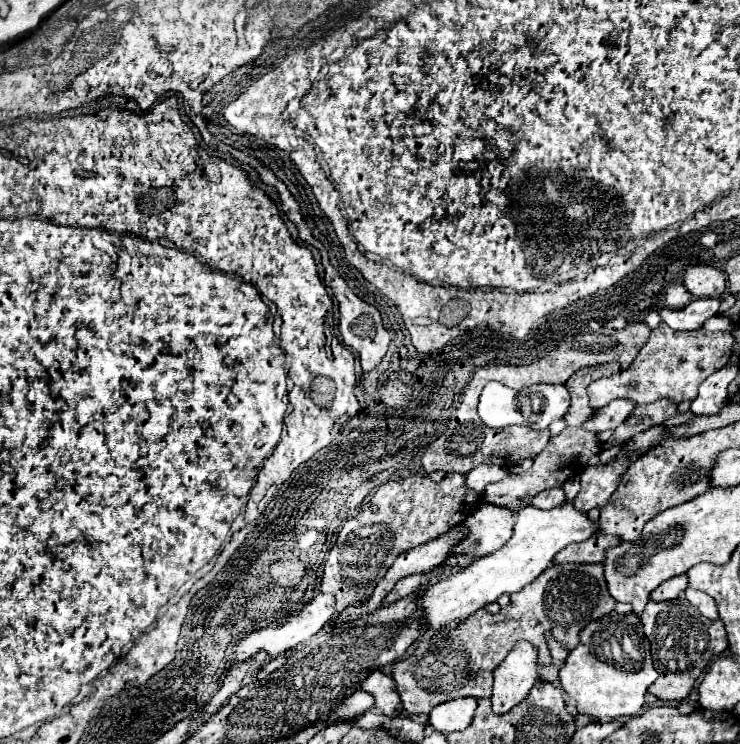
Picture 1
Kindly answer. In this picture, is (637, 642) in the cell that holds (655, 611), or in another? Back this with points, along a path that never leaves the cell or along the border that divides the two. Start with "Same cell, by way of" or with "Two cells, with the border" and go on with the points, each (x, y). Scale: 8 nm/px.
Two cells, with the border (640, 617), (644, 634), (648, 637), (651, 644), (653, 665), (656, 672), (658, 672), (658, 679), (648, 688), (647, 692)

